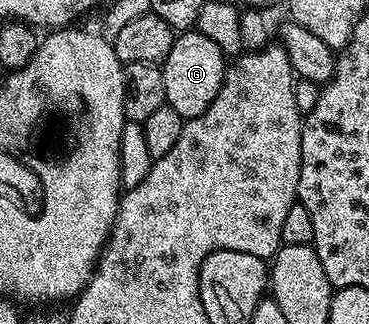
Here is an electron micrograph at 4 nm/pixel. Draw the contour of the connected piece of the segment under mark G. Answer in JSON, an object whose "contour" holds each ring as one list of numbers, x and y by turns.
{"contour":[[194,28,174,37,171,52,167,52,160,68,165,85,165,105,175,108,181,118,188,120,202,114,211,100,215,100,225,79,227,55,221,51,219,44,207,40,207,36]]}

